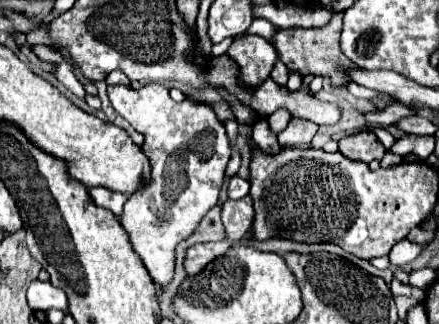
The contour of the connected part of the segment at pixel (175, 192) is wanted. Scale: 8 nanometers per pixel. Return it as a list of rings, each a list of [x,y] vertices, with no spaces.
[[[160,82],[138,90],[108,86],[108,98],[116,114],[144,134],[142,150],[152,162],[152,182],[128,198],[120,220],[152,280],[156,286],[164,286],[174,274],[174,246],[190,236],[202,216],[218,202],[232,148],[212,106],[188,98],[174,102]]]

